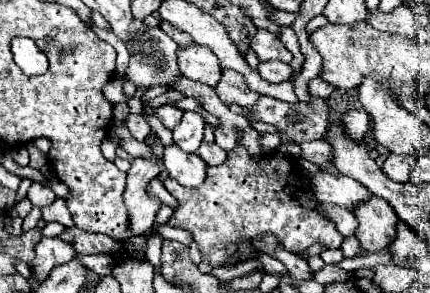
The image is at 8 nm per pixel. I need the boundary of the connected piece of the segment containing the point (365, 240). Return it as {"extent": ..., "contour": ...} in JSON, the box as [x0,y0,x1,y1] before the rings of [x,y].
{"extent":[350,195,398,251],"contour":[[[370,195],[350,211],[358,219],[358,229],[354,235],[364,249],[378,251],[388,247],[390,239],[394,239],[394,223],[398,221],[398,217],[384,199]]]}

